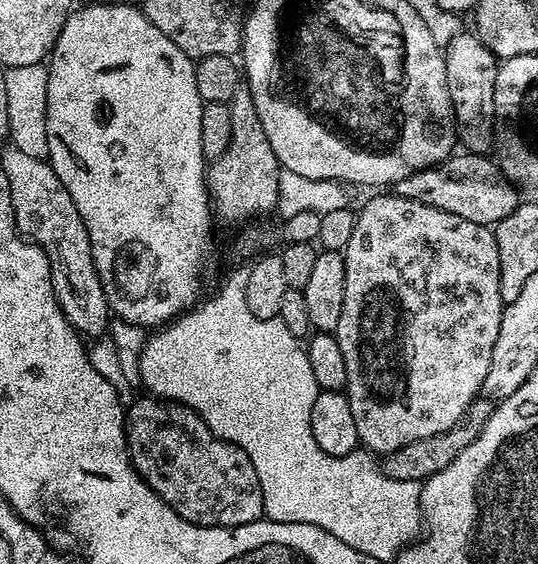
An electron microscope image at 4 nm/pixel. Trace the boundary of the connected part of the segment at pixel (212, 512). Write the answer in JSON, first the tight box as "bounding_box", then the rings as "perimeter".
{"bounding_box":[124,395,264,529],"perimeter":[[[142,395],[139,401],[134,401],[131,405],[129,402],[124,413],[124,424],[126,427],[126,446],[130,449],[130,462],[134,465],[135,471],[142,476],[144,481],[148,482],[152,491],[156,491],[156,495],[160,495],[160,499],[164,499],[164,503],[168,503],[168,507],[172,507],[172,511],[176,511],[176,515],[188,519],[188,523],[193,525],[211,525],[212,527],[224,527],[225,529],[234,529],[237,525],[247,525],[253,521],[263,520],[264,499],[262,498],[260,479],[256,475],[256,467],[252,467],[252,459],[238,445],[217,437],[204,423],[202,416],[194,409],[182,405],[179,401],[168,401],[165,397]]]}

